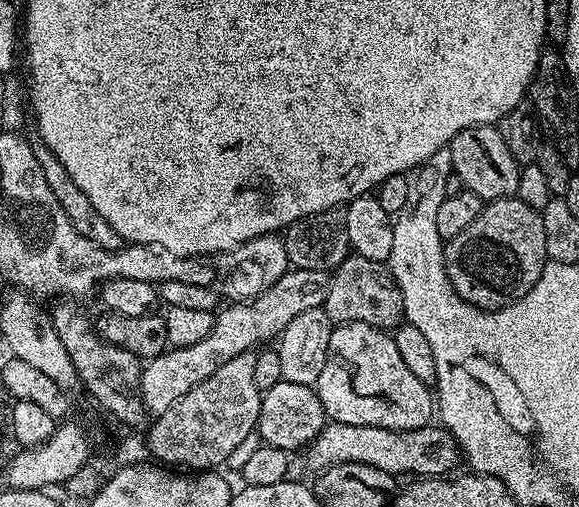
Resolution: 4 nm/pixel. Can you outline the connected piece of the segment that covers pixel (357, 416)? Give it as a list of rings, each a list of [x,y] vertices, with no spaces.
[[[362,322],[338,324],[329,338],[325,365],[315,385],[318,398],[324,407],[325,417],[337,424],[350,426],[378,426],[390,430],[418,430],[427,428],[434,420],[434,396],[429,385],[423,384],[402,362],[398,346],[385,329],[366,326]]]

